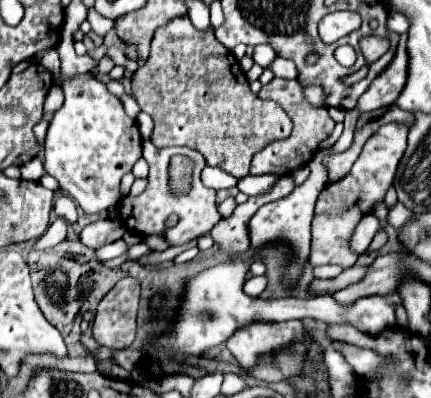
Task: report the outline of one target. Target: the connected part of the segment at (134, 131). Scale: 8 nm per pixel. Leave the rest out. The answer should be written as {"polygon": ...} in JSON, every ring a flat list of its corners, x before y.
{"polygon":[[81,73,61,81,61,89,65,95,65,103,59,111,55,111,49,121,47,137,51,137,51,177,57,179,59,187,71,195,85,213,101,213,113,205,117,205,119,181,131,167,141,159,141,135,137,123,125,113,123,103,111,95,105,85,93,73]]}

